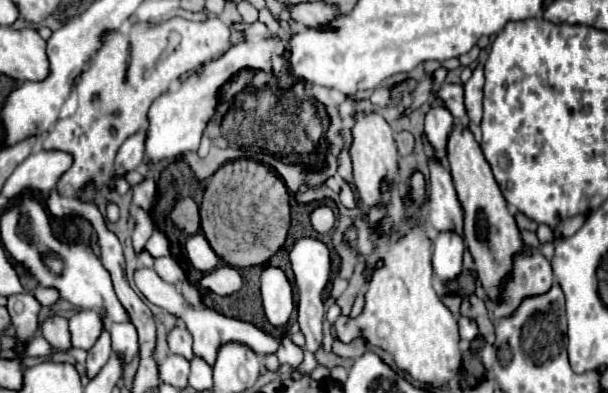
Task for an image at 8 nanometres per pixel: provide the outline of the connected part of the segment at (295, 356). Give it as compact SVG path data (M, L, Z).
M284 334L282 340L280 340L280 346L278 346L278 352L276 352L280 364L290 364L290 366L298 366L302 362L302 348L296 346L292 340L290 340L290 334Z

